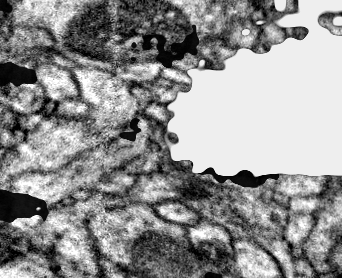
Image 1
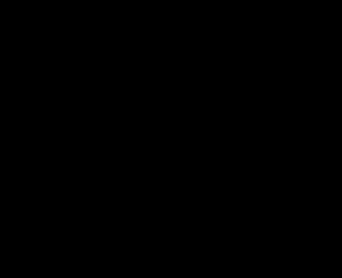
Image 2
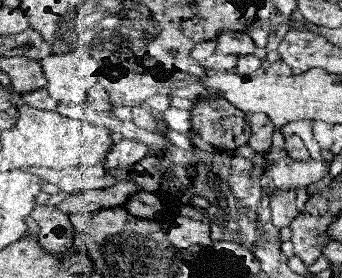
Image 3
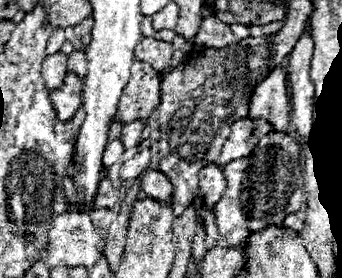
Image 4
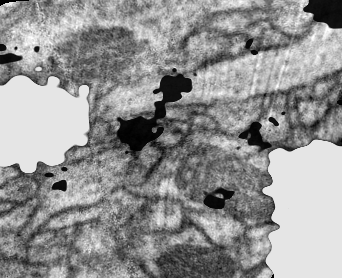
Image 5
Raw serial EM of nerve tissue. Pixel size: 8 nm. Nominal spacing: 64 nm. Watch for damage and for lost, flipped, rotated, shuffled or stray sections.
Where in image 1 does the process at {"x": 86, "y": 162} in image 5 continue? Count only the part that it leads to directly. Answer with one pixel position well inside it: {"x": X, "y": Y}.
{"x": 51, "y": 145}

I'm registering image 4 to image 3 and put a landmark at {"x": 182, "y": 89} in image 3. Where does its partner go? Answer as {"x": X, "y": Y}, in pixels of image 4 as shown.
{"x": 101, "y": 135}

